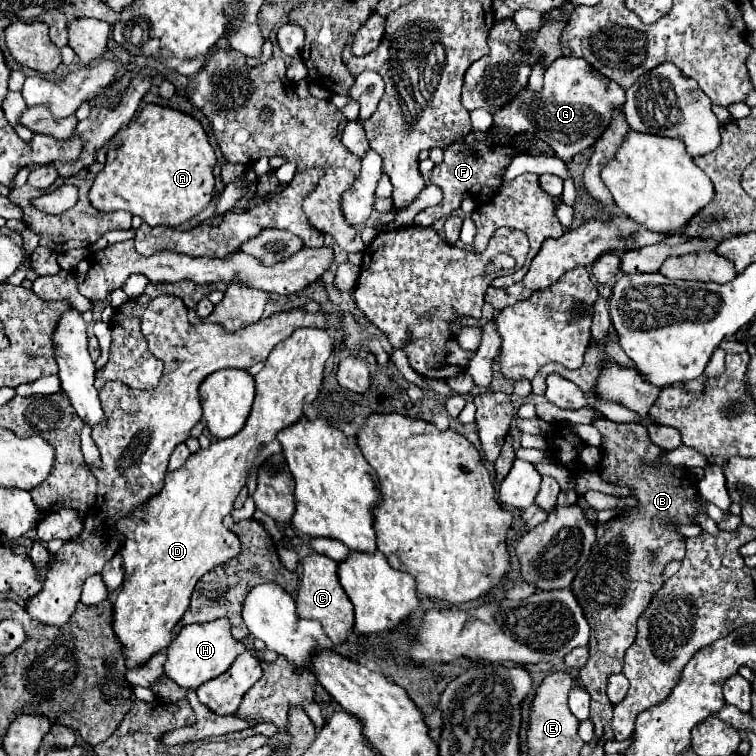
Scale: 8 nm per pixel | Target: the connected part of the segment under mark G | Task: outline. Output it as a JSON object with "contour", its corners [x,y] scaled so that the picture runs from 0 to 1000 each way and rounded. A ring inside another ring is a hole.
{"contour":[[[739,75],[721,94],[718,123],[710,131],[700,120],[692,120],[687,128],[655,149],[652,173],[684,179],[689,173],[708,173],[721,189],[726,189],[734,205],[745,213],[787,192],[798,173],[808,165],[811,149],[827,136],[827,120],[808,104],[790,97],[776,81],[763,75]]]}

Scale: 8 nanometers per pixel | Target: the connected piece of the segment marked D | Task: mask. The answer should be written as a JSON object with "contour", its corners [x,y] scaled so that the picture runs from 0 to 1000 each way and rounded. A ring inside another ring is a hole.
{"contour":[[[401,433],[393,435],[382,448],[369,454],[351,478],[351,488],[337,496],[337,533],[327,562],[303,581],[284,581],[276,594],[263,594],[261,599],[250,602],[247,612],[234,620],[224,623],[218,631],[218,642],[210,655],[200,657],[192,668],[187,665],[179,671],[168,684],[163,684],[155,694],[160,708],[165,708],[165,718],[160,726],[163,745],[165,745],[165,766],[163,782],[157,784],[149,800],[149,835],[163,853],[163,866],[168,882],[179,882],[192,877],[200,866],[216,861],[226,851],[226,832],[242,816],[245,806],[250,803],[250,792],[261,769],[287,747],[295,747],[311,739],[319,729],[319,716],[311,705],[306,705],[295,694],[295,684],[306,681],[308,689],[332,687],[337,679],[337,665],[332,660],[335,649],[340,647],[340,626],[343,618],[364,599],[374,599],[374,591],[366,583],[366,573],[377,565],[385,565],[396,554],[403,552],[403,536],[414,533],[425,504],[430,478],[440,467],[440,446],[435,438]],[[319,647],[327,647],[327,660],[321,671],[311,671],[311,660],[316,657]]]}

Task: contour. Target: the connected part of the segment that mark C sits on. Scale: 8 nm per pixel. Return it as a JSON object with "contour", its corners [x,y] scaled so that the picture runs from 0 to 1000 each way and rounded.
{"contour":[[[414,731],[414,734],[403,737],[398,745],[401,745],[401,763],[398,763],[398,774],[396,774],[393,792],[390,792],[393,811],[403,819],[422,821],[427,835],[443,853],[456,851],[462,837],[467,835],[467,798],[448,771],[446,742],[438,742],[438,737],[433,737],[433,734]]]}

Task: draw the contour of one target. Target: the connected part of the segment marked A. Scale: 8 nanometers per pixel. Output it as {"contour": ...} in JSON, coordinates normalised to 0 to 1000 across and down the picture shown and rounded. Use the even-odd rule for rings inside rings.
{"contour":[[[194,136],[189,139],[184,155],[160,171],[142,192],[142,216],[139,224],[126,234],[126,242],[118,253],[118,263],[131,279],[171,279],[173,284],[184,284],[194,298],[224,298],[234,300],[239,295],[253,292],[269,276],[276,274],[284,250],[282,221],[287,218],[284,200],[276,189],[276,179],[269,165],[250,149],[237,144]]]}

